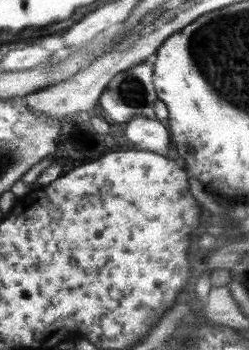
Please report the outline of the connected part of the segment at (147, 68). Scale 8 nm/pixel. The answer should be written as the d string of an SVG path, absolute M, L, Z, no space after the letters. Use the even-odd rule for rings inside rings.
M153 59L121 71L101 92L97 112L124 126L135 116L156 119Z

